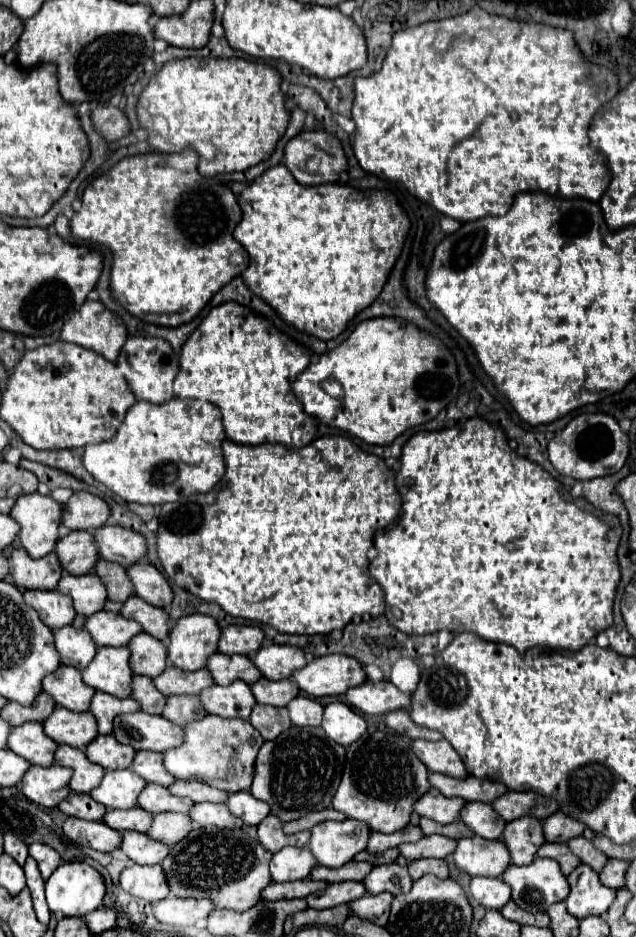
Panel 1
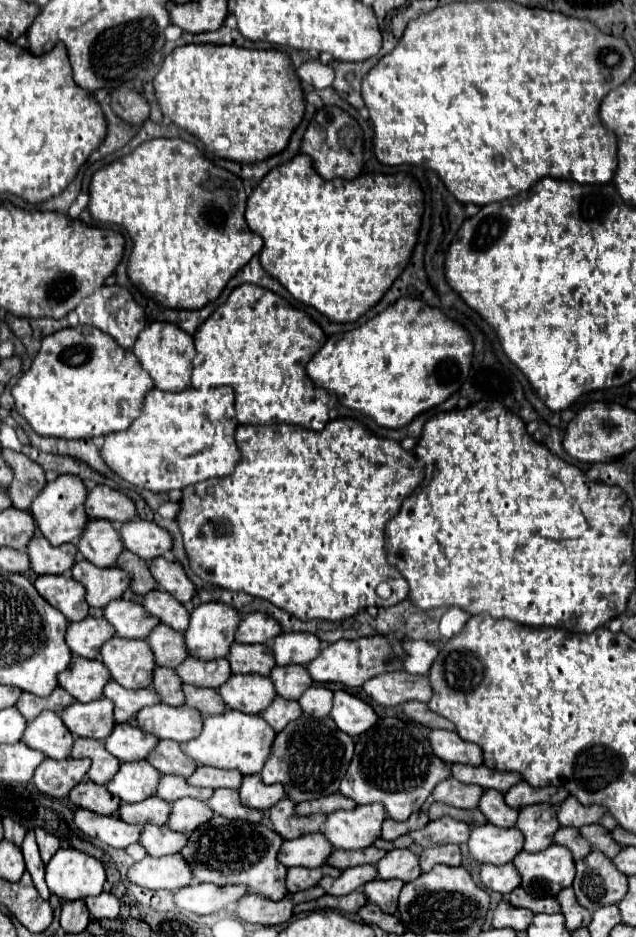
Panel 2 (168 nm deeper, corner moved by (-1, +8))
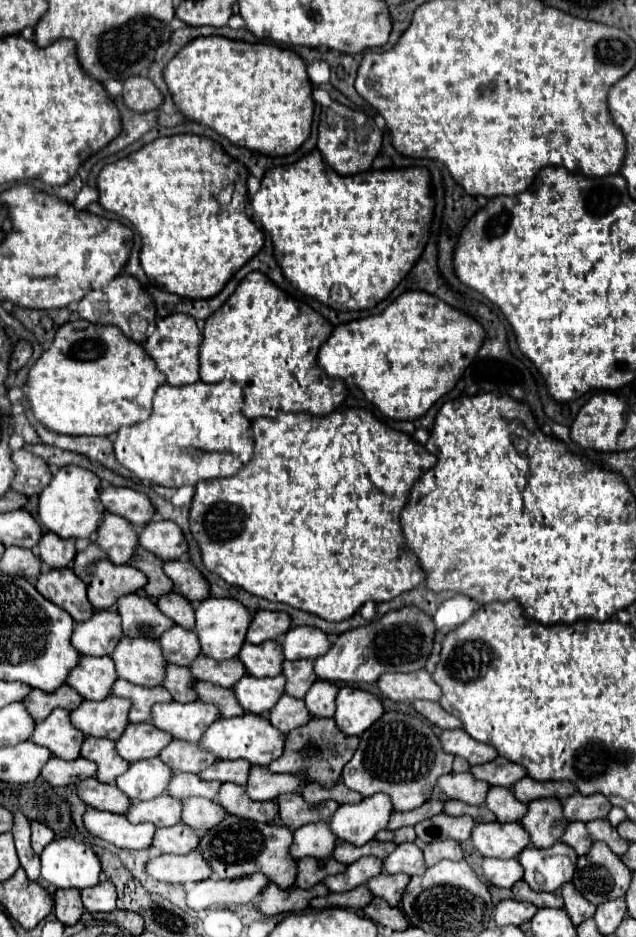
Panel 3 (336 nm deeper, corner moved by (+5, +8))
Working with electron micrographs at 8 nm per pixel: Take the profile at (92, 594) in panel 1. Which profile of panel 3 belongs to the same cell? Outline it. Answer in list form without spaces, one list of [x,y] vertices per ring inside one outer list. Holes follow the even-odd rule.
[[[89,543],[83,551],[77,553],[77,557],[73,561],[73,571],[75,571],[77,577],[81,577],[87,583],[87,597],[89,597],[91,605],[97,611],[113,607],[119,597],[123,597],[127,593],[135,593],[135,591],[143,589],[145,583],[147,583],[147,577],[139,569],[135,569],[131,565],[115,565],[115,563],[111,563],[107,553],[97,543]]]

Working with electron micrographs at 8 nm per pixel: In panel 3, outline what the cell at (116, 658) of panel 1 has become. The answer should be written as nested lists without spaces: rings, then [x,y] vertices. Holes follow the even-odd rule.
[[[123,637],[111,657],[115,661],[119,677],[125,681],[143,687],[155,687],[165,679],[167,661],[157,641]]]

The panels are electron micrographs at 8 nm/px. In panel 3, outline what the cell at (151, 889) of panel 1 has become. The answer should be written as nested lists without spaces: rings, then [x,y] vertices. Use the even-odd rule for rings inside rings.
[[[201,853],[161,855],[147,863],[147,873],[165,883],[197,883],[213,875],[211,865]]]

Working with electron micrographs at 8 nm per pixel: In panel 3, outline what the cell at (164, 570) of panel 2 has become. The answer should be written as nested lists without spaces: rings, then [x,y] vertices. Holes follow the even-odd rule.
[[[167,561],[163,571],[167,573],[167,577],[171,577],[175,591],[189,601],[203,601],[209,597],[209,581],[191,561]]]

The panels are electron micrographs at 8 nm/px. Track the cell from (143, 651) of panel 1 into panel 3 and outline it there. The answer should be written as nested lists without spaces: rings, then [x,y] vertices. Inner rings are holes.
[[[175,625],[167,633],[163,633],[159,643],[163,647],[165,659],[169,663],[175,663],[175,665],[191,665],[191,661],[201,653],[197,633],[187,631],[179,625]]]

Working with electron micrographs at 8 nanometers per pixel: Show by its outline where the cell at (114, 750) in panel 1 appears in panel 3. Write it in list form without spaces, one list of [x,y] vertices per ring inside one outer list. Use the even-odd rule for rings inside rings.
[[[131,723],[127,725],[121,739],[115,743],[117,751],[125,761],[141,761],[151,759],[161,753],[163,747],[167,747],[173,741],[173,737],[167,731],[157,729],[153,723]]]

